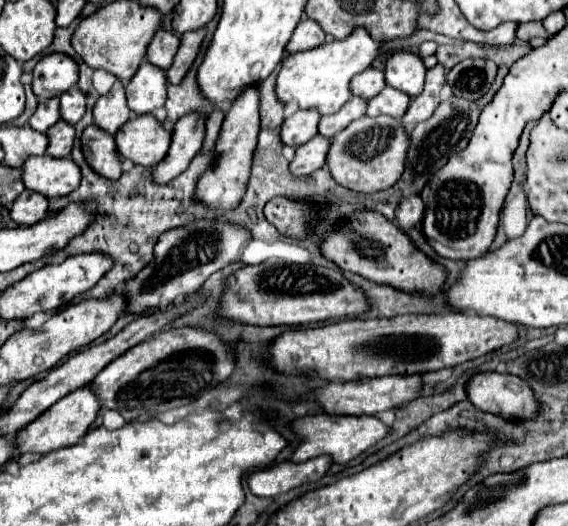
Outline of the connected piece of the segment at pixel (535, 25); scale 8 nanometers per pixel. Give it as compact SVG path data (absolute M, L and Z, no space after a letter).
M541 21L520 24L517 29L516 35L523 41L528 41L534 37L543 37L545 39L552 38L552 36L549 35L543 27Z

